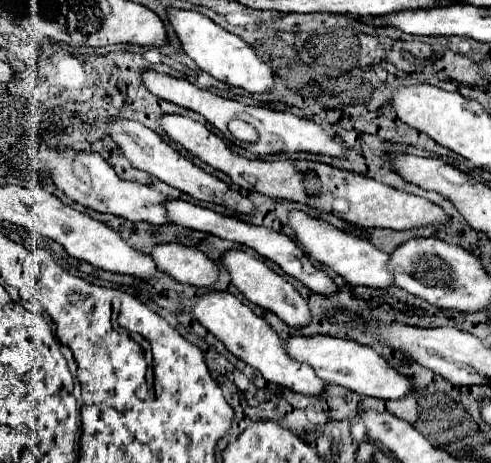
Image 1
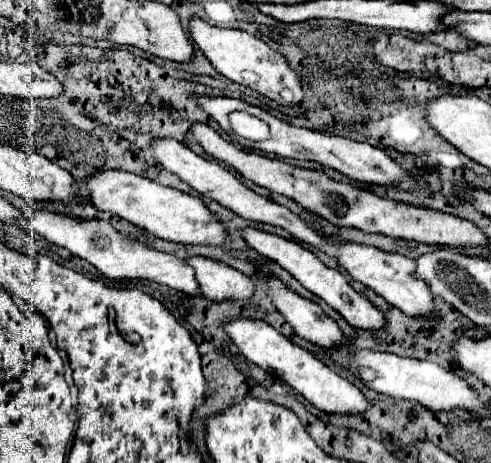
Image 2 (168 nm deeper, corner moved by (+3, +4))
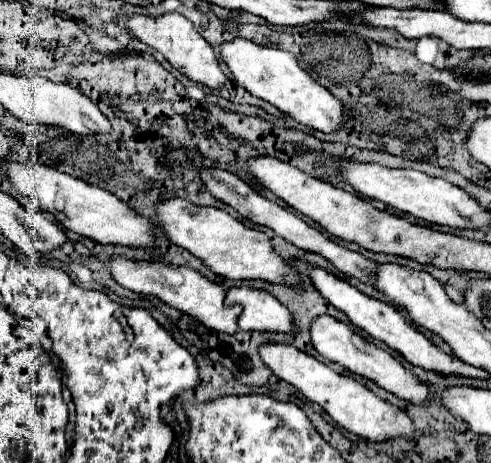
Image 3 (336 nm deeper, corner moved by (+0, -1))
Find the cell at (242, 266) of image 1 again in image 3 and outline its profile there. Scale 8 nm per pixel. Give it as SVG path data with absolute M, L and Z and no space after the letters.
M319 316L311 324L311 340L313 340L315 350L323 358L341 364L343 368L347 368L353 374L359 374L359 376L373 380L377 386L395 394L397 398L407 400L411 404L429 404L431 402L429 388L425 388L425 382L421 382L411 370L407 370L391 352L387 352L387 350L375 346L373 342L365 340L363 336L355 334L347 324L335 320L331 316Z

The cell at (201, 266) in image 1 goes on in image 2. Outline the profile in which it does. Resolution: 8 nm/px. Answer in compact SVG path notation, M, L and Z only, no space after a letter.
M190 257L186 263L194 267L196 281L206 299L248 299L254 293L254 281L234 267L208 257Z

